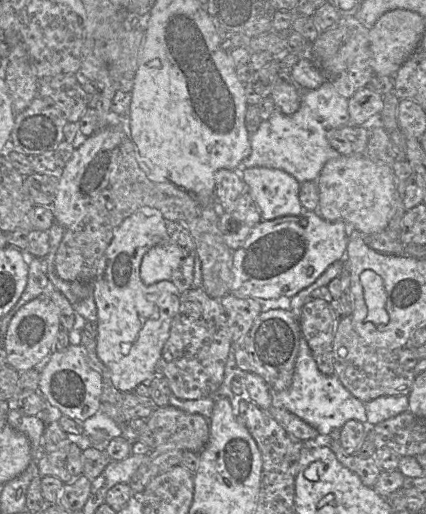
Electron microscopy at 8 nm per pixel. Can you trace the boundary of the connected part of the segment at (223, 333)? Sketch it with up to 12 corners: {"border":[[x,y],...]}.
{"border":[[182,293],[160,360],[181,400],[215,395],[231,350],[220,300]]}

